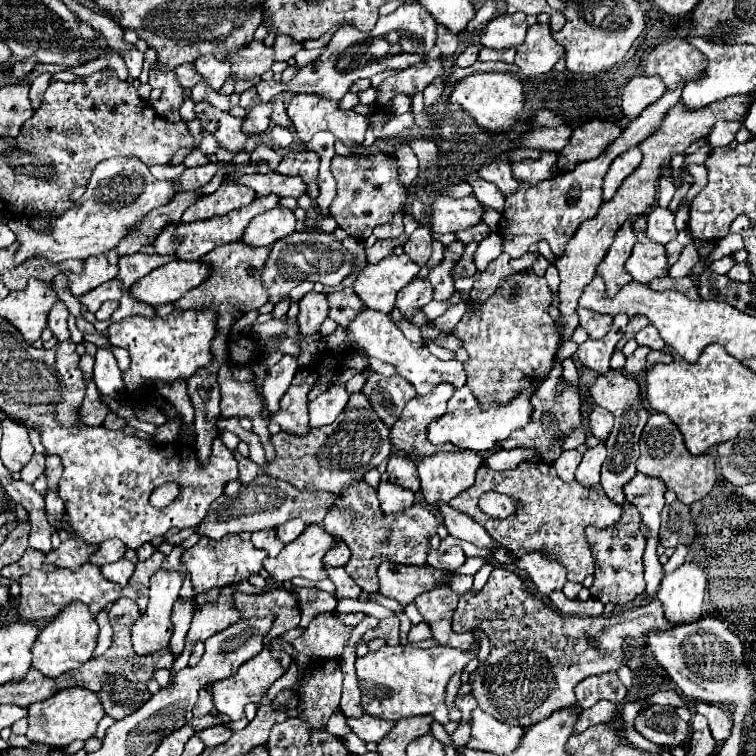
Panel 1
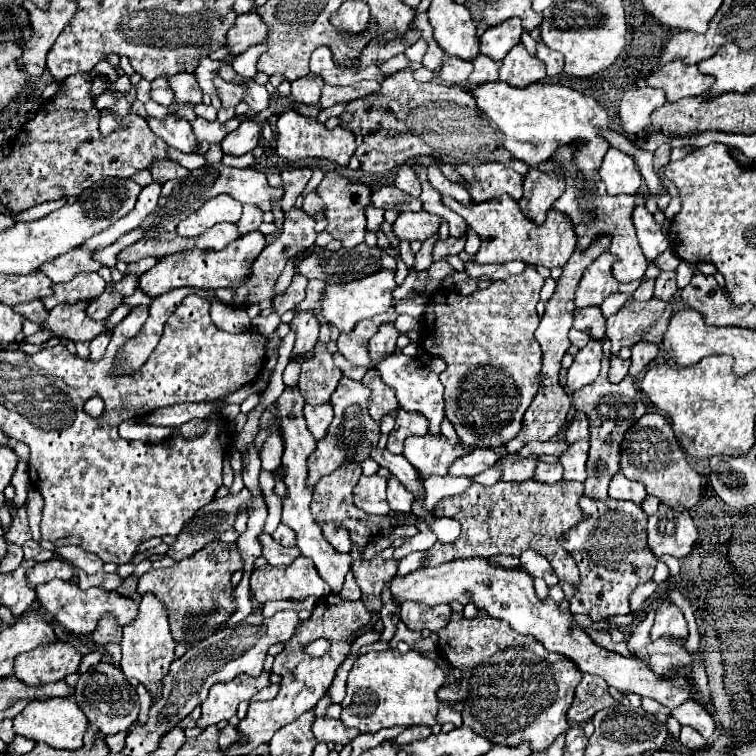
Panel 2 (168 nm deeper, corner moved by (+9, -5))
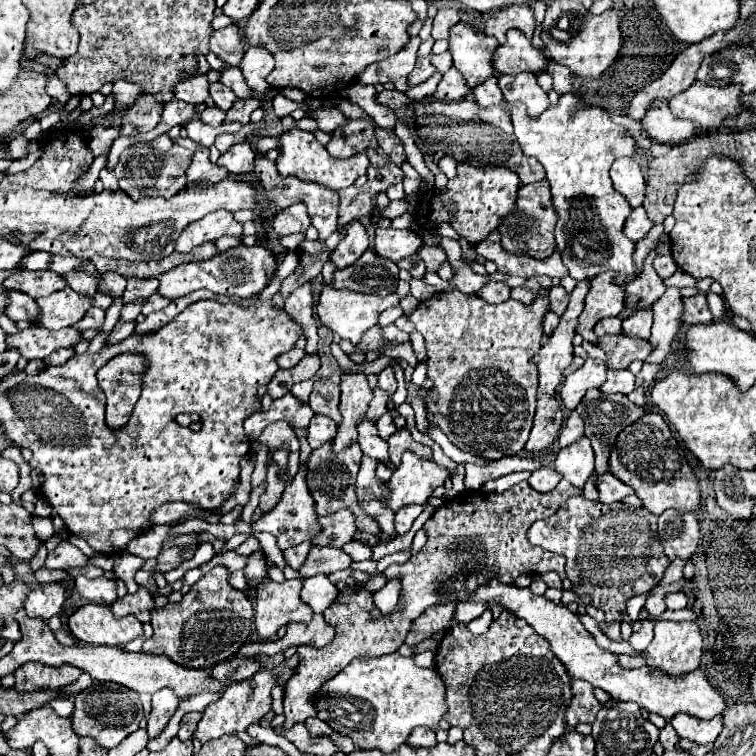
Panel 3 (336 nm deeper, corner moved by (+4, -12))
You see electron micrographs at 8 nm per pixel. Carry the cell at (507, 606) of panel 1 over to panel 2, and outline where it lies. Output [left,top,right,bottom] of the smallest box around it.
[437,611,581,751]

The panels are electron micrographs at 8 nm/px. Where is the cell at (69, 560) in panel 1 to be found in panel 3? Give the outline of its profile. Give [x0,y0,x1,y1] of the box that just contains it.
[24,582,66,622]

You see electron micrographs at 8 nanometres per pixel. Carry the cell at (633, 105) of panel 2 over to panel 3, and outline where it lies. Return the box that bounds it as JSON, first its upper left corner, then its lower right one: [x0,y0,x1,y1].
[640,100,696,144]

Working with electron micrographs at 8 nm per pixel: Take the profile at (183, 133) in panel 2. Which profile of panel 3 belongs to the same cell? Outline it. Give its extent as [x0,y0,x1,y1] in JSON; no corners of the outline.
[186,146,228,182]

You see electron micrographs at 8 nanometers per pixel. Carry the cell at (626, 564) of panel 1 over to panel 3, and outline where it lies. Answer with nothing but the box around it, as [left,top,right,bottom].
[528,496,670,624]

